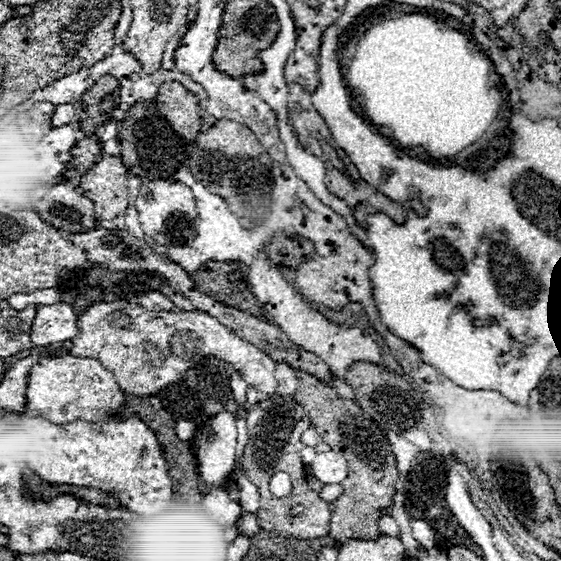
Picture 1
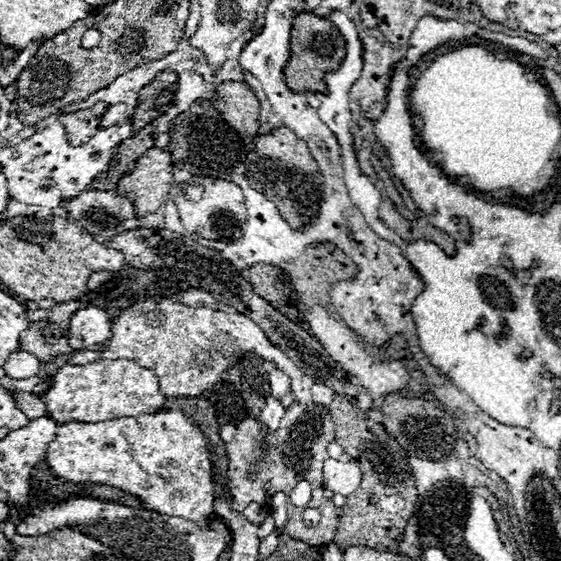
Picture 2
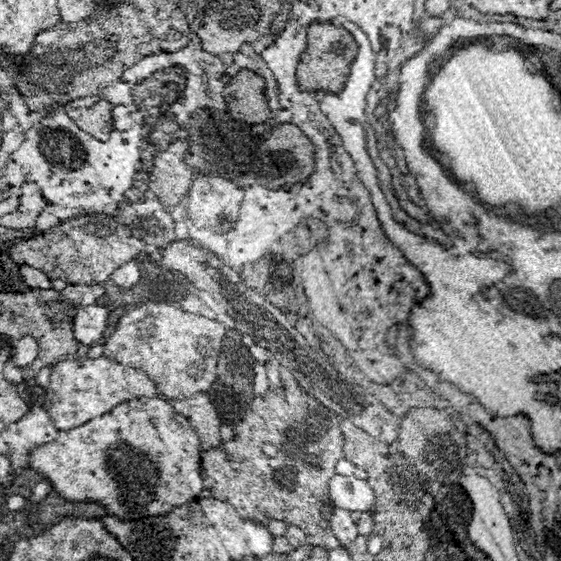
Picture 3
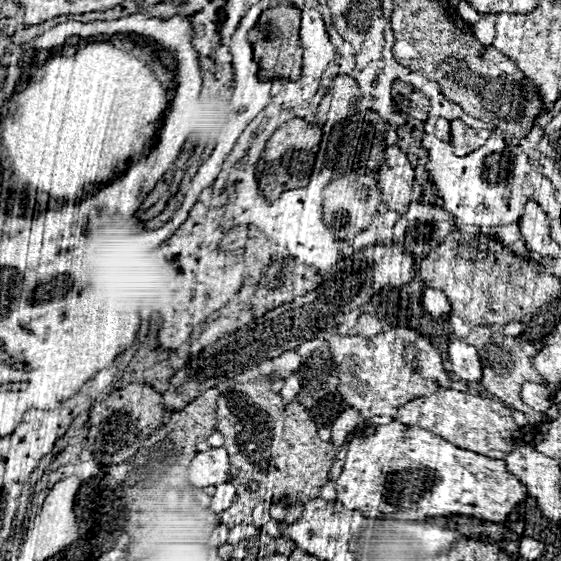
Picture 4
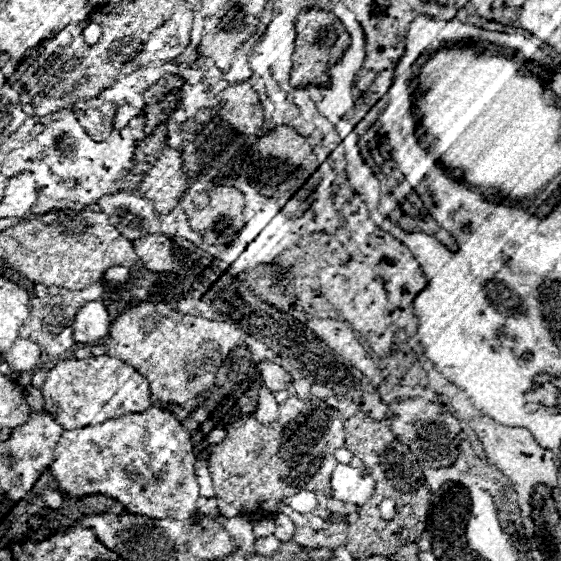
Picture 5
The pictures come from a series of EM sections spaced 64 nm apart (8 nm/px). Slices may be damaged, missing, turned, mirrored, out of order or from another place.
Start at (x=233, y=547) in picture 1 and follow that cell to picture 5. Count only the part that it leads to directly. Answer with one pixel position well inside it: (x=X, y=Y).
(x=269, y=545)

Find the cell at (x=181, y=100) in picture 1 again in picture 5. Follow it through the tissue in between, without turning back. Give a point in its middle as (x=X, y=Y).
(x=240, y=106)

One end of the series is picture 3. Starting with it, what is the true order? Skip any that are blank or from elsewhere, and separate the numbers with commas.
3, 4, 5, 2, 1

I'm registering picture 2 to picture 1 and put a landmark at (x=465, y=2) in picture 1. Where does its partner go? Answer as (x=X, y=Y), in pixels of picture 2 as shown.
(x=532, y=36)

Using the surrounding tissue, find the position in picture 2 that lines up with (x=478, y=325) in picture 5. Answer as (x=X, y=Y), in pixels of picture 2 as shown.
(x=479, y=325)

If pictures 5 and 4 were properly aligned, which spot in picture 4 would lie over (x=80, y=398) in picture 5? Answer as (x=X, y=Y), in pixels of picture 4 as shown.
(x=479, y=428)

